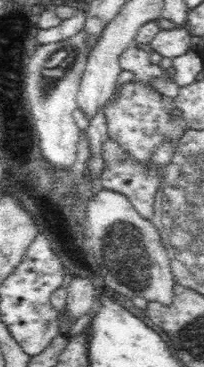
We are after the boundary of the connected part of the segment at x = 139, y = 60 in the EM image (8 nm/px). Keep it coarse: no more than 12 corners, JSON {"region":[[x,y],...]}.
{"region":[[132,46],[121,53],[119,64],[131,71],[145,86],[151,77],[172,75],[157,64],[150,54]]}

